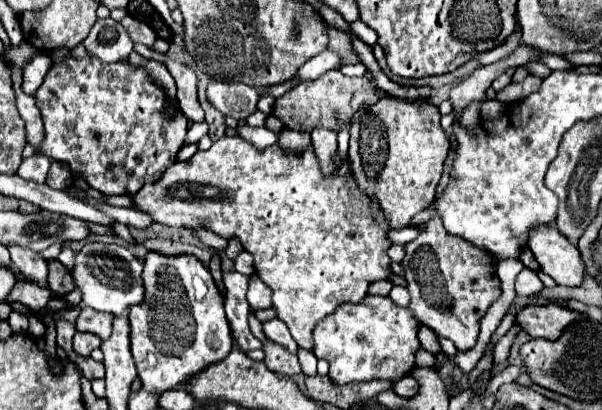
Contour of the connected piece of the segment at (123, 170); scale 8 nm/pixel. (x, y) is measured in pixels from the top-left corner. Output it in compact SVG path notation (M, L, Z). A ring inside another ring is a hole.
M69 54L61 64L51 66L35 100L47 136L41 144L41 154L67 162L73 174L81 174L91 188L103 194L131 194L145 182L157 180L175 162L187 132L187 118L183 114L179 114L175 124L163 124L163 116L159 116L159 90L143 76L143 72L135 72L127 62L99 64L93 56L77 60Z

